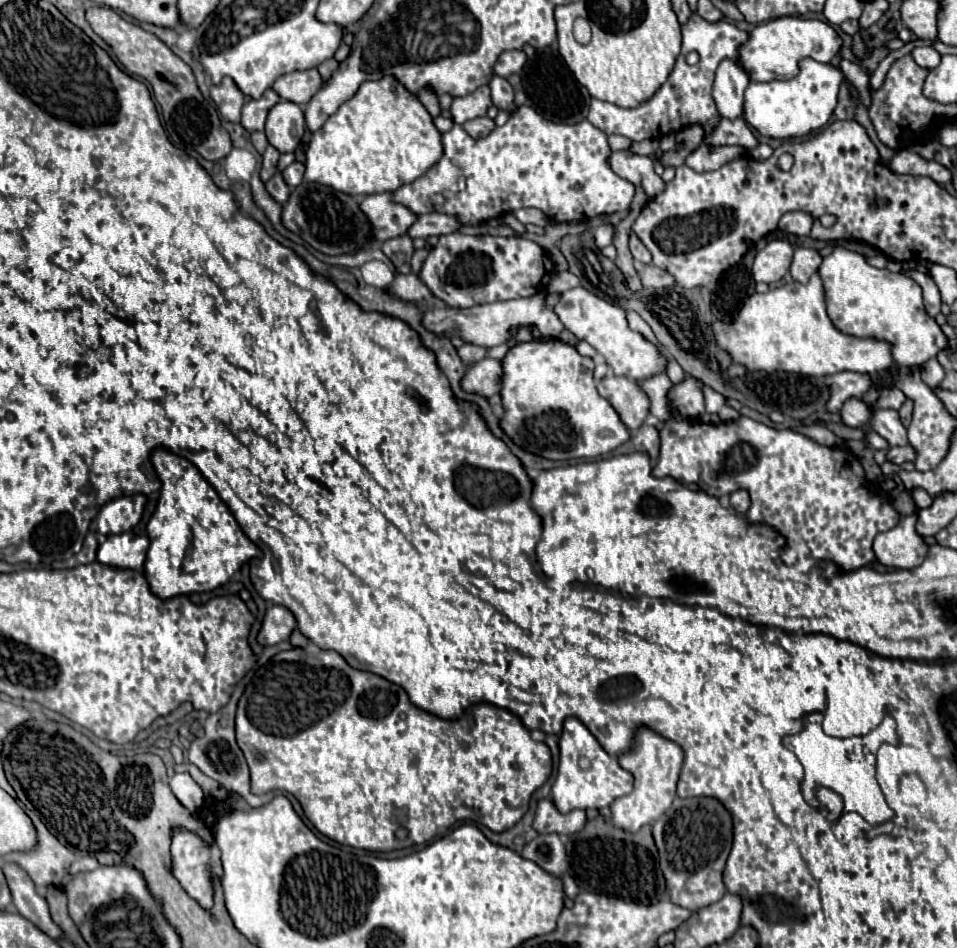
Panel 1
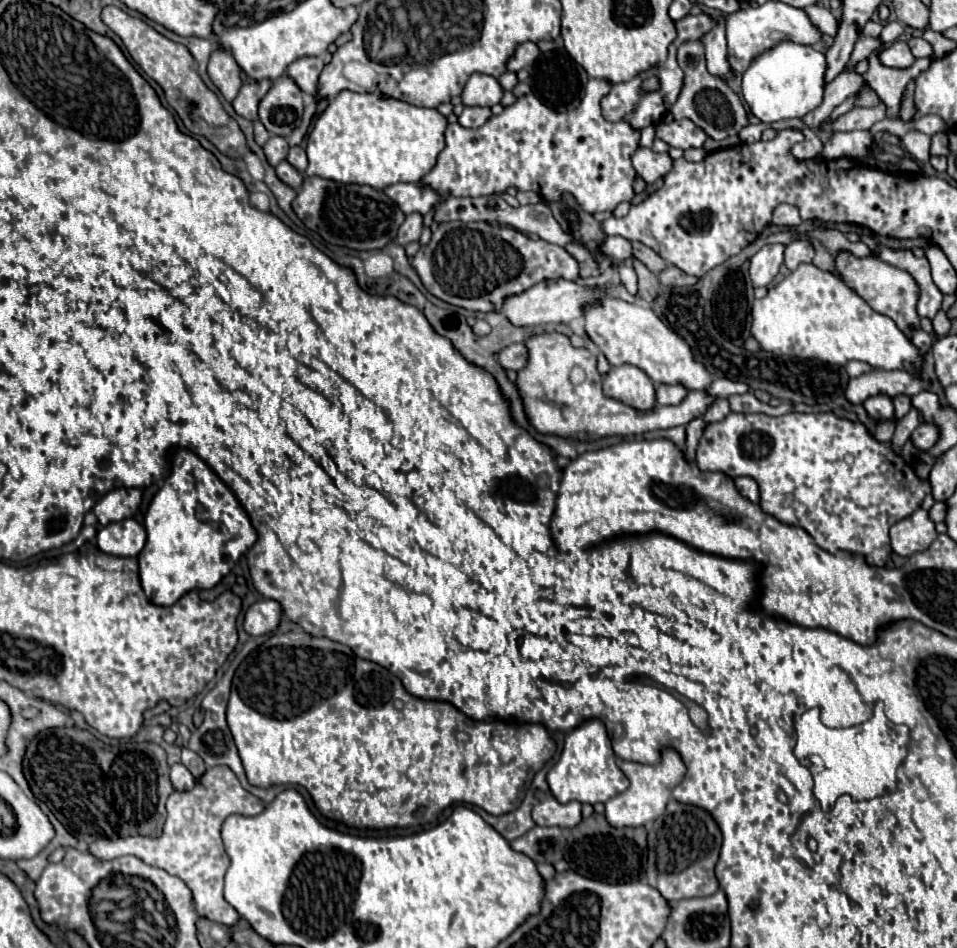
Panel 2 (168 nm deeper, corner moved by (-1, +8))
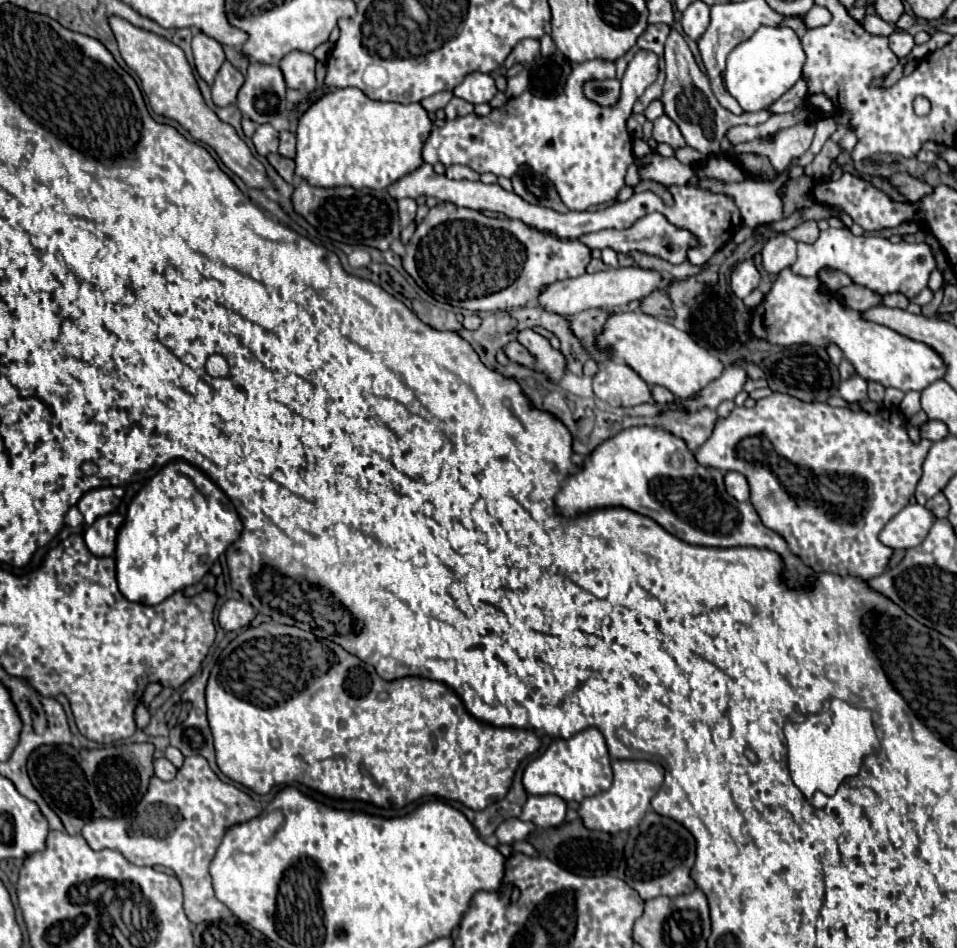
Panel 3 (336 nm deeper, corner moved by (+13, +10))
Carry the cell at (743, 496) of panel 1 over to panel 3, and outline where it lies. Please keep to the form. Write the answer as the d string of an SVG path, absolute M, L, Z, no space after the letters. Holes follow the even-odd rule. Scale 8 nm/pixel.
M726 472L724 476L728 494L734 496L740 502L746 502L750 498L750 488L748 488L748 480L740 474L740 472Z

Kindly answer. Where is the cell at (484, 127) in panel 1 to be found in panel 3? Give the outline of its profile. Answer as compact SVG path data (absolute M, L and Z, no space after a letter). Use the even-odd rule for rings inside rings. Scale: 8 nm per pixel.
M452 98L450 102L448 102L448 106L444 108L444 112L446 112L446 118L448 120L452 120L452 118L456 118L456 116L466 116L466 114L472 114L474 112L474 106L472 104L468 104L466 100L460 100L460 98Z

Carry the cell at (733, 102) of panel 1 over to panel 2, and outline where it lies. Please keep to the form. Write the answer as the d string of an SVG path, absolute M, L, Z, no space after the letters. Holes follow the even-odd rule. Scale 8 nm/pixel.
M720 18L714 30L710 30L704 36L704 48L706 48L706 66L712 76L722 78L724 82L734 78L732 66L728 62L728 46L726 46L726 34L724 34L724 20Z

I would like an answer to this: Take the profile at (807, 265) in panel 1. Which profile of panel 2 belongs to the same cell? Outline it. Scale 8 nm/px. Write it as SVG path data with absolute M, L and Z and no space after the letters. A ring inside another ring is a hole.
M794 240L786 246L784 252L784 264L788 270L796 270L802 262L812 262L814 248L808 240Z

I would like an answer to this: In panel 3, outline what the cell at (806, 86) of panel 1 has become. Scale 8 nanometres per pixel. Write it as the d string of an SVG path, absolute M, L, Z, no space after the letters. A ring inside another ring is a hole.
M760 26L748 40L740 42L730 54L724 70L724 86L738 100L744 112L760 112L786 94L802 76L806 54L800 38L788 26Z

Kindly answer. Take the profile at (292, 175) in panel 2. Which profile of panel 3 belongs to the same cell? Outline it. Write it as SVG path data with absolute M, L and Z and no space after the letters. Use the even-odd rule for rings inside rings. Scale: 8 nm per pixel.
M268 154L268 162L276 168L276 172L278 172L286 182L292 184L292 180L294 180L294 160L292 160L292 158L284 158L284 156L280 156L280 154Z

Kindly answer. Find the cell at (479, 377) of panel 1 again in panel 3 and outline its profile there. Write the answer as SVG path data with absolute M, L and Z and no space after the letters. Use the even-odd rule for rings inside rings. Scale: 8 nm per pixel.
M510 342L508 346L504 346L504 352L508 354L508 358L510 358L512 362L518 362L518 364L522 364L522 366L532 368L532 366L536 364L534 354L530 354L520 342Z

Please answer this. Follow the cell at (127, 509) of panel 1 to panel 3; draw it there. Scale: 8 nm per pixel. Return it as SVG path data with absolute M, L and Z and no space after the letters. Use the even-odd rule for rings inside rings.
M94 488L90 492L86 492L80 502L78 502L78 510L84 514L84 520L86 524L90 526L96 518L108 514L108 512L114 512L120 504L124 496L124 490L122 488Z

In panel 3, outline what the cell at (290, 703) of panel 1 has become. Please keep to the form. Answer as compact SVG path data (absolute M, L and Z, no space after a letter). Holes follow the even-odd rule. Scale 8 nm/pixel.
M264 622L258 628L248 626L244 632L240 632L218 656L218 662L214 664L208 684L205 690L208 722L214 736L214 750L216 750L216 762L218 768L238 784L250 788L256 794L268 794L270 788L298 782L304 786L310 786L312 790L318 790L322 794L328 794L332 798L346 798L346 800L364 800L372 802L382 808L402 808L410 802L416 802L426 796L442 798L442 800L456 800L472 810L484 810L488 804L502 800L512 784L514 772L518 764L530 754L540 748L540 738L526 728L496 728L488 726L480 720L476 720L468 710L464 708L460 696L448 688L442 682L420 678L420 676L404 676L392 682L382 680L376 670L356 658L354 654L346 652L342 646L338 646L332 640L318 638L312 632L304 632L296 626L284 626L276 622Z

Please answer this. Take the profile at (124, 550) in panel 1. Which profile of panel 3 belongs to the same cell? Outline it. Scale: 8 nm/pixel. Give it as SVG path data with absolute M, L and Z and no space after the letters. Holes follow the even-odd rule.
M112 512L108 516L100 516L96 524L92 524L86 534L86 546L94 556L112 556L116 548L116 532L124 518L118 512Z

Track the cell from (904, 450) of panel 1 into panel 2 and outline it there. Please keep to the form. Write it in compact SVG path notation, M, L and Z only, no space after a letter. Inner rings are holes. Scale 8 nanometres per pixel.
M920 424L920 426L912 432L910 440L912 440L912 444L914 444L918 450L928 450L928 448L932 448L932 446L936 444L936 440L938 440L938 428L932 426L932 424Z

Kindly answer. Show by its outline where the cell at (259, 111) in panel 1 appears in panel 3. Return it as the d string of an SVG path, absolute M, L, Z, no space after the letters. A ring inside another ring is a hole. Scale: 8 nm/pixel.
M224 62L212 82L212 100L216 106L228 106L236 102L236 92L240 90L240 84L244 84L244 76L230 64Z

